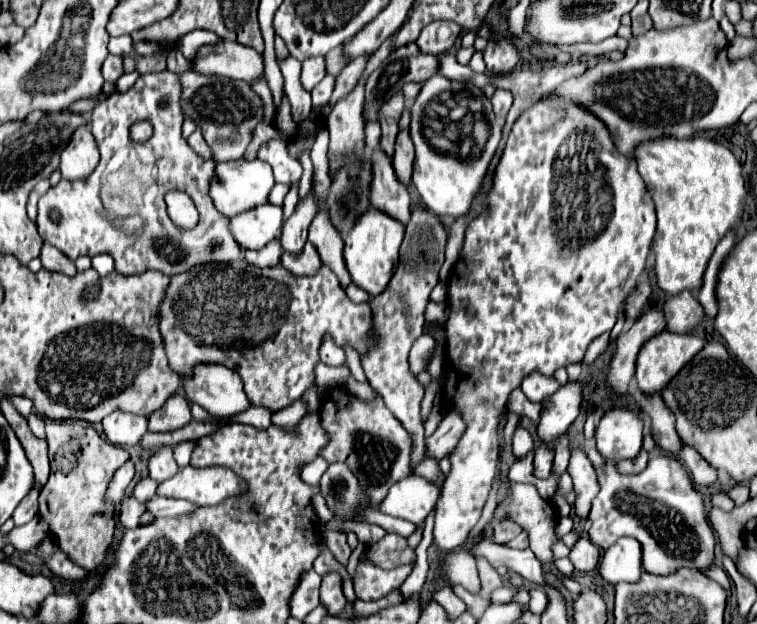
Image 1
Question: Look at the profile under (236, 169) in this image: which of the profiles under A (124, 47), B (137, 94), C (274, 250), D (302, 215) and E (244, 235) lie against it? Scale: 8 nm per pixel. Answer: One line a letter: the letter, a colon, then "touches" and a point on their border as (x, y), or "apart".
A: apart
B: touches (210, 196)
C: apart
D: apart
E: touches (248, 210)

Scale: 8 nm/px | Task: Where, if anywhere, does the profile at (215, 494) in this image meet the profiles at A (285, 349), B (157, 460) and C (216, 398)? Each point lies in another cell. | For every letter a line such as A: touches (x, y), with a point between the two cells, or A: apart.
A: apart
B: touches (170, 476)
C: apart

